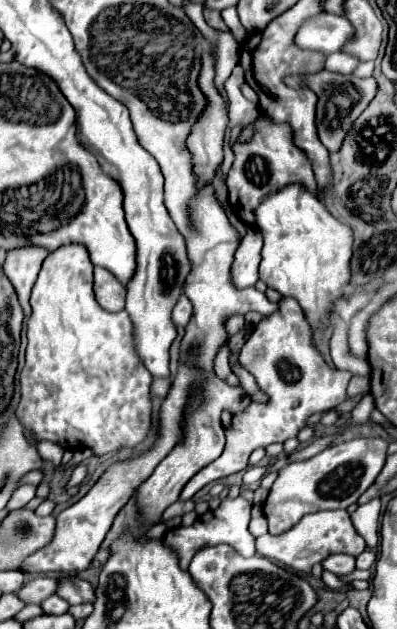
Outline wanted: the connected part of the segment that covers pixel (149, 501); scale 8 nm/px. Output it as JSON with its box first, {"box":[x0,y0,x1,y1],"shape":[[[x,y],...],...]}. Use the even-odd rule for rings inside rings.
{"box":[135,376,251,524],"shape":[[[211,376],[211,380],[203,386],[203,402],[197,404],[193,402],[187,408],[185,416],[185,426],[183,426],[183,440],[159,462],[155,472],[139,486],[135,494],[135,508],[139,512],[139,518],[143,524],[157,524],[161,520],[161,514],[165,512],[167,506],[171,506],[177,498],[183,486],[207,464],[217,459],[225,447],[225,434],[222,428],[221,412],[223,410],[233,411],[235,414],[241,413],[251,402],[250,396],[243,392],[243,388],[233,388],[227,382],[219,380],[217,376]],[[241,392],[241,394],[237,394]],[[241,398],[241,400],[237,400]]]}

